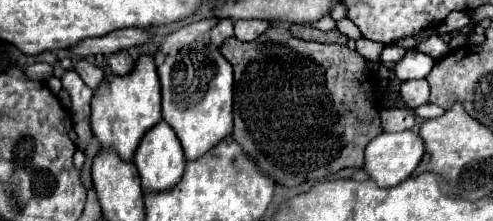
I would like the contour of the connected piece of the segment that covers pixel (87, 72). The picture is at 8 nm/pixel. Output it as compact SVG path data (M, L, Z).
M78 60L76 62L76 66L74 66L74 70L78 72L78 76L84 80L84 84L88 86L88 88L98 88L98 84L102 82L102 78L104 78L104 72L98 68L98 66L94 66L94 64L90 64L88 60Z

